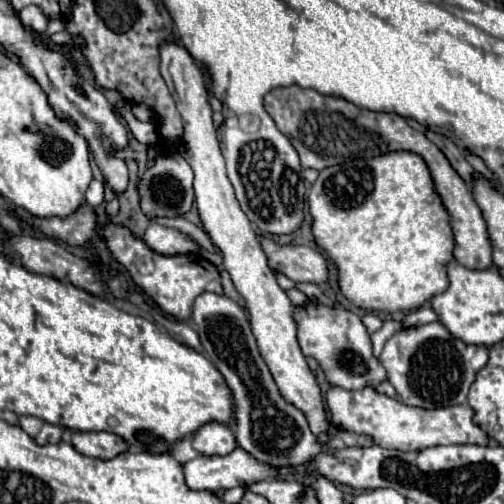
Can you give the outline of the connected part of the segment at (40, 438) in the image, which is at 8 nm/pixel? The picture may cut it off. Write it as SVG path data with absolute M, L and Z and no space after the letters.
M45 424L43 430L35 436L35 442L39 446L45 446L45 444L57 444L61 442L61 428L59 426L53 426L53 424Z

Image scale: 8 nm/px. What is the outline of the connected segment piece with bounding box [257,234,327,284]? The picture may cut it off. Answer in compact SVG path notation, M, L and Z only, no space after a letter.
M257 234L271 270L277 270L293 282L321 284L327 280L327 260L309 246L279 244L269 234Z

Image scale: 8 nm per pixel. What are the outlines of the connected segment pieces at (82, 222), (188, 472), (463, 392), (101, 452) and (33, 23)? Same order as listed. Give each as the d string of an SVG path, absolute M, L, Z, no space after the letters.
M81 206L75 214L69 218L45 218L45 220L35 220L33 224L47 236L55 236L63 242L69 244L85 244L91 236L97 234L97 222L95 222L95 212L89 210L87 206Z
M235 448L227 456L195 458L183 464L185 484L197 492L223 492L235 486L247 486L265 478L275 478L277 470L261 466L255 458L249 458L241 448Z
M441 322L403 328L385 342L385 348L379 356L379 362L387 370L387 380L399 392L399 400L407 406L425 410L463 404L477 372L485 368L487 360L487 346L465 344L463 340L455 338Z
M75 432L71 436L71 446L91 458L115 458L127 450L127 444L111 432Z
M35 4L25 6L25 8L19 12L19 18L21 18L21 22L23 22L27 28L35 30L37 34L45 34L47 22L45 22L45 14L43 14L43 10L41 10L39 6L35 6Z

